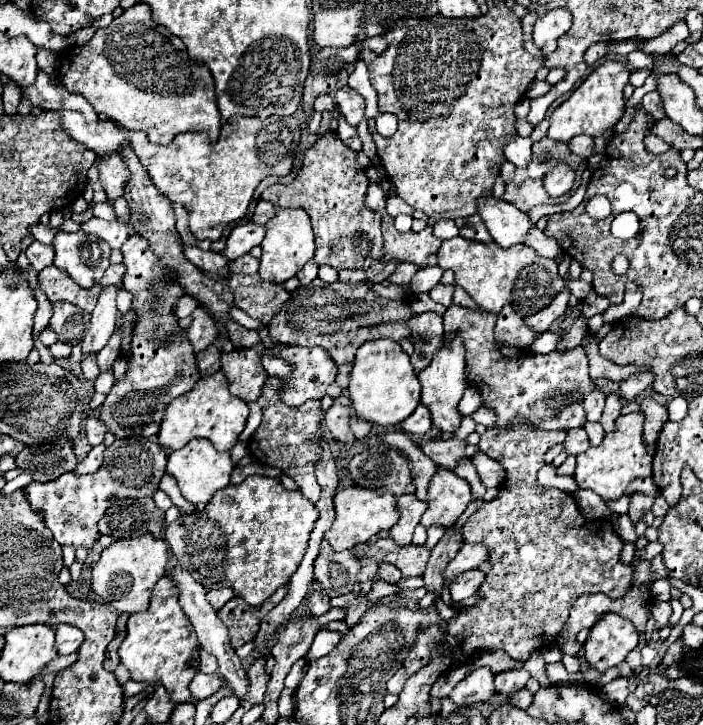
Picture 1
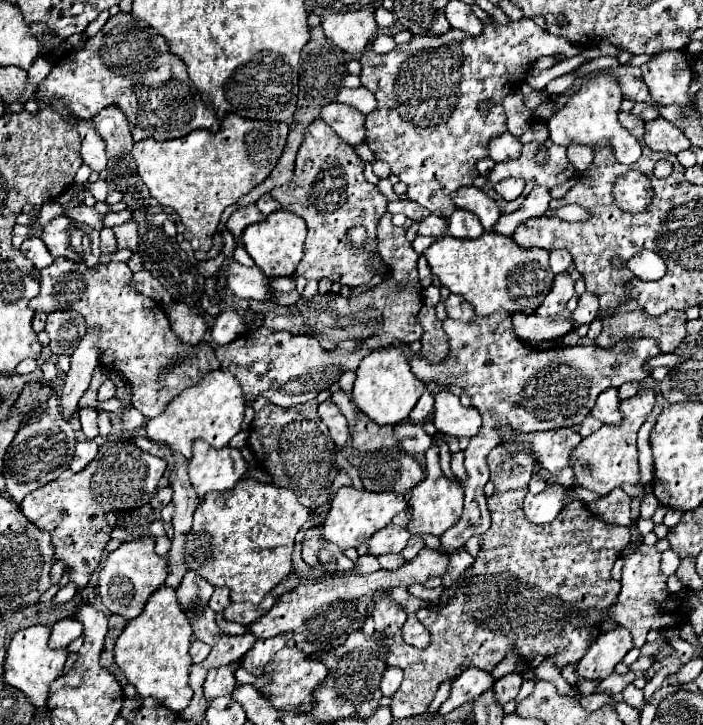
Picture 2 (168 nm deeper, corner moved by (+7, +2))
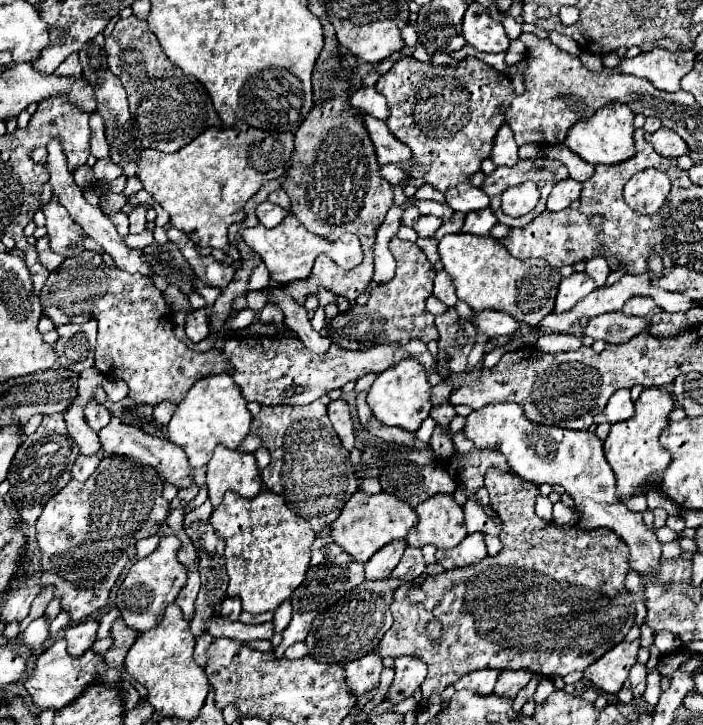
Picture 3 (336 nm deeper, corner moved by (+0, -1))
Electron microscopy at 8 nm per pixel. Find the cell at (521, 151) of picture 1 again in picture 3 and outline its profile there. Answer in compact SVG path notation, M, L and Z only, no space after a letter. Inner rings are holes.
M503 124L497 132L497 136L495 136L495 144L493 144L493 150L491 150L491 160L497 166L515 166L519 162L513 130L507 124Z

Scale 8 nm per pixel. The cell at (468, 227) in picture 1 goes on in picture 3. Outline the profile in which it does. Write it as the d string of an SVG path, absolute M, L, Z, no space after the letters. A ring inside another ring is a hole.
M491 208L485 210L477 210L477 212L469 212L463 224L463 232L467 234L475 234L475 236L487 236L489 230L497 224L497 218L493 214Z

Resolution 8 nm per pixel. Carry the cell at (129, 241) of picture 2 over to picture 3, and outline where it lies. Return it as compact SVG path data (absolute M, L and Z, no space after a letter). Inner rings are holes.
M139 204L139 206L133 208L133 212L129 214L129 220L131 220L131 232L143 232L143 230L145 230L145 224L147 224L145 214L147 214L149 208L151 208L151 206L147 206L147 204Z

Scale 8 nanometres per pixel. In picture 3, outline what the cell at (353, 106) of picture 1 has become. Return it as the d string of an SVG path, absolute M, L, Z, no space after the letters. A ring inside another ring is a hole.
M359 88L351 96L351 104L361 108L361 110L365 110L373 118L379 118L379 120L387 120L389 118L387 102L385 102L385 98L375 88Z

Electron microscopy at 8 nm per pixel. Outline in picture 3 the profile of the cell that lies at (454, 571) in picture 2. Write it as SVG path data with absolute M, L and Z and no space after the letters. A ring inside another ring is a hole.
M481 532L469 534L461 544L449 550L437 550L437 562L445 568L451 570L455 566L469 566L475 562L481 562L487 556L485 540Z

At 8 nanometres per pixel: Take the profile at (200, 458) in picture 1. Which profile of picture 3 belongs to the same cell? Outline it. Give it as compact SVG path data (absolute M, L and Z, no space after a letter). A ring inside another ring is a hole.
M217 446L213 458L207 464L207 490L215 508L229 490L241 494L243 498L255 498L263 490L255 456Z

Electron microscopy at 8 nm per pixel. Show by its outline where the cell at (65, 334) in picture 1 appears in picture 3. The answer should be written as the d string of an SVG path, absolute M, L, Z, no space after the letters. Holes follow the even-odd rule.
M89 320L85 324L65 324L59 326L57 332L59 340L55 342L55 352L61 366L81 372L95 364L95 322Z

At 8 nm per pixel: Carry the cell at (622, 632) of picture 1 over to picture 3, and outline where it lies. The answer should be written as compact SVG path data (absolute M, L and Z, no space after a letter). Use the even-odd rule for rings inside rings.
M639 640L633 642L621 642L607 654L603 654L597 662L587 666L583 670L583 678L601 688L607 694L617 694L631 670L631 666L637 662L637 650L639 650Z

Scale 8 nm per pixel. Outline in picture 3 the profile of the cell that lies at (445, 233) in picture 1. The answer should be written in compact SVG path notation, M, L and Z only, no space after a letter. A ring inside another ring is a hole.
M419 216L419 220L417 220L417 224L413 226L413 230L417 232L419 238L431 238L439 226L441 226L441 220L439 220L439 218Z

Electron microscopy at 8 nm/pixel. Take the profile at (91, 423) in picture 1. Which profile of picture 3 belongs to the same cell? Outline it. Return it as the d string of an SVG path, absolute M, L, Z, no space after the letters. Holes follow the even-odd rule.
M91 400L87 406L85 406L85 418L87 418L87 424L99 432L109 420L111 420L111 414L109 410L103 406L103 404L97 404L95 400Z

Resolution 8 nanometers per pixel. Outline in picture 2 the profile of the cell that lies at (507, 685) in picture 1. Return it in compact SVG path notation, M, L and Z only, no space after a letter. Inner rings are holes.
M510 673L510 675L502 677L502 679L498 679L494 683L494 687L492 687L494 697L496 697L496 703L498 705L504 705L504 703L516 699L520 685L522 685L522 675L520 673Z

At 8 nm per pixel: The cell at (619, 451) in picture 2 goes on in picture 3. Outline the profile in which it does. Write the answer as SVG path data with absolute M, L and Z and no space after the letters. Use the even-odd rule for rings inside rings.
M645 388L635 402L633 418L617 422L605 440L605 458L617 478L617 496L621 500L635 496L639 490L649 490L649 482L669 466L669 452L659 442L661 432L669 426L669 414L675 410L673 396L663 388Z

